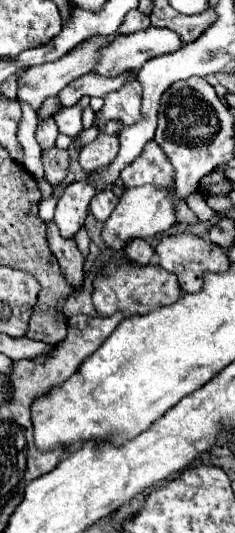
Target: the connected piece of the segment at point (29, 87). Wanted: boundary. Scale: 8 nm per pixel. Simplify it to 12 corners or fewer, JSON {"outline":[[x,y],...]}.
{"outline":[[84,40],[56,62],[18,80],[18,100],[34,110],[48,96],[90,74],[110,42]]}

